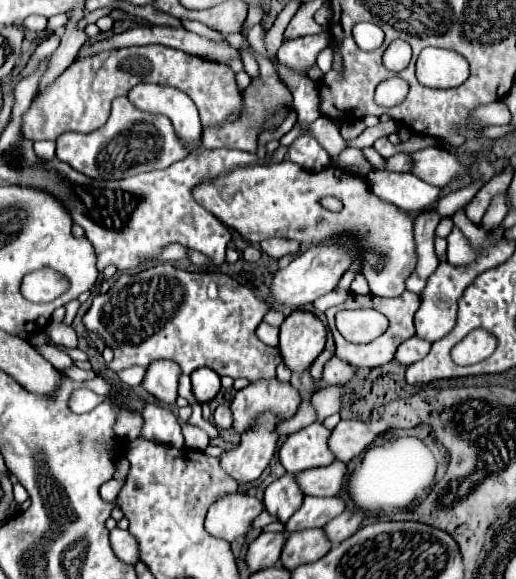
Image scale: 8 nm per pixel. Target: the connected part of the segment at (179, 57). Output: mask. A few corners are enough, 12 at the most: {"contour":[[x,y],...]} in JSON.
{"contour":[[165,45],[75,61],[25,135],[97,131],[139,83],[181,89],[203,125],[241,111],[229,67]]}

